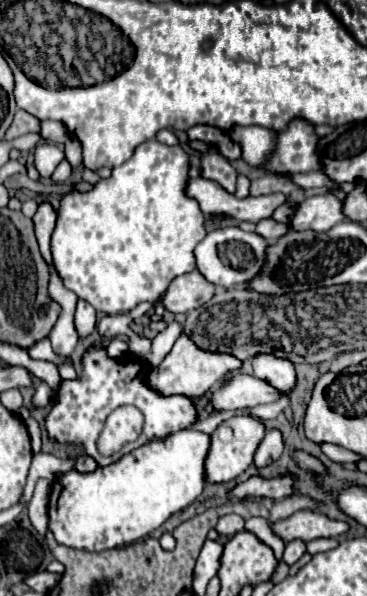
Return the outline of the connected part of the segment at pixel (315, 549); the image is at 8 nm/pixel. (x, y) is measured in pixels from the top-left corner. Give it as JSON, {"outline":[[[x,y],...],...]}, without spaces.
{"outline":[[[318,538],[318,540],[312,540],[312,542],[306,544],[306,548],[308,548],[310,554],[328,552],[328,550],[332,550],[332,548],[336,548],[336,546],[338,546],[338,542],[336,542],[334,538],[330,538],[330,540],[326,540],[326,538]]]}

